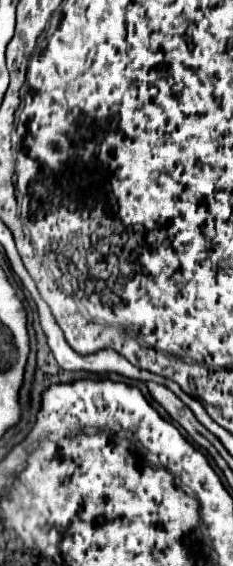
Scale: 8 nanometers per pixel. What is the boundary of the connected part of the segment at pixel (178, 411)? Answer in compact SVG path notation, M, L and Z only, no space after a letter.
M147 383L147 387L149 387L153 399L155 399L161 407L165 407L165 411L167 411L179 425L183 425L185 431L187 431L201 447L205 447L205 445L209 443L209 441L195 429L195 425L199 425L197 417L191 413L191 409L187 409L187 405L183 405L183 401L179 401L179 397L177 397L173 391L169 391L165 385L157 385L157 383Z

